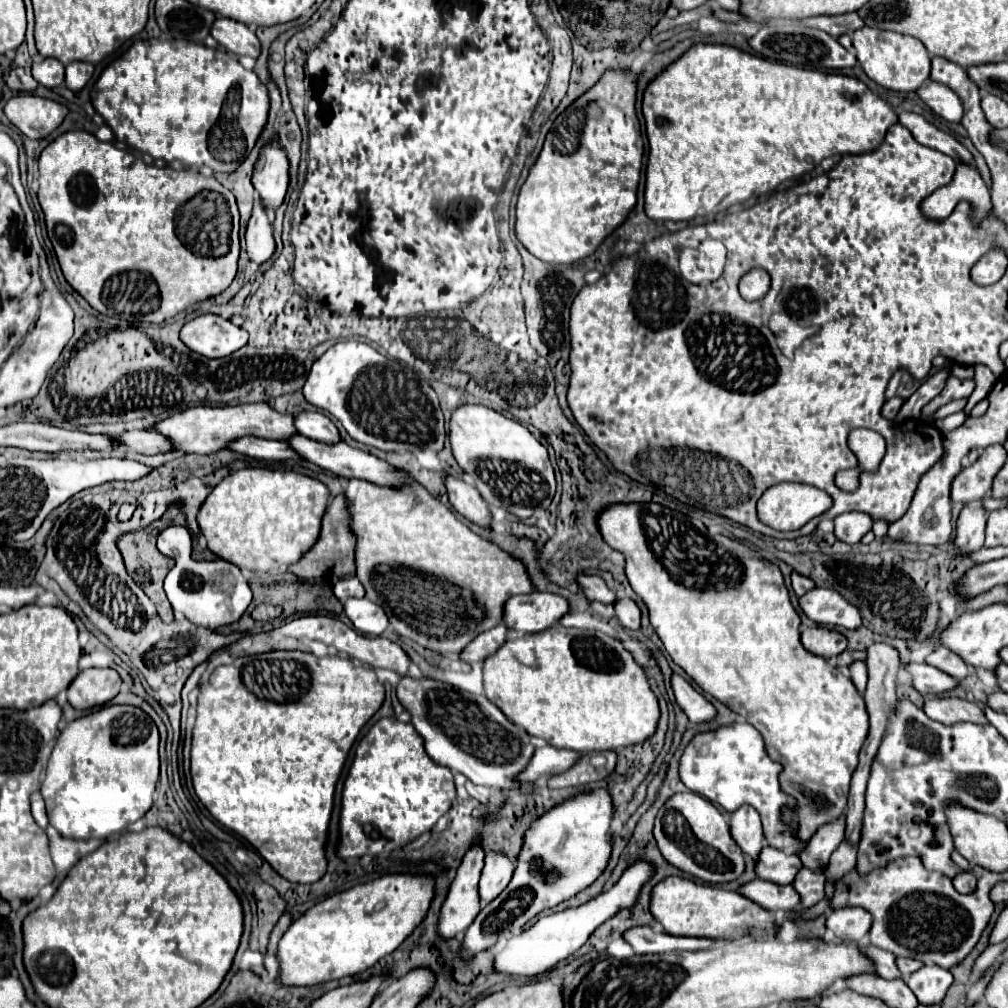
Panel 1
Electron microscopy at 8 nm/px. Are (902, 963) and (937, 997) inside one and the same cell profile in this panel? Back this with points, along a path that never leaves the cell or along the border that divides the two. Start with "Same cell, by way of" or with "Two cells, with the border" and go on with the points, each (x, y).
Two cells, with the border (905, 979), (909, 978), (915, 971), (918, 971), (918, 968), (921, 968), (922, 964)

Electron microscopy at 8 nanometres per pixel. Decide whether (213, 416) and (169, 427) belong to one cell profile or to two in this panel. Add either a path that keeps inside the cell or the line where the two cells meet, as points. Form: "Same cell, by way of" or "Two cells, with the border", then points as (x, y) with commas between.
Same cell, by way of (191, 428)

